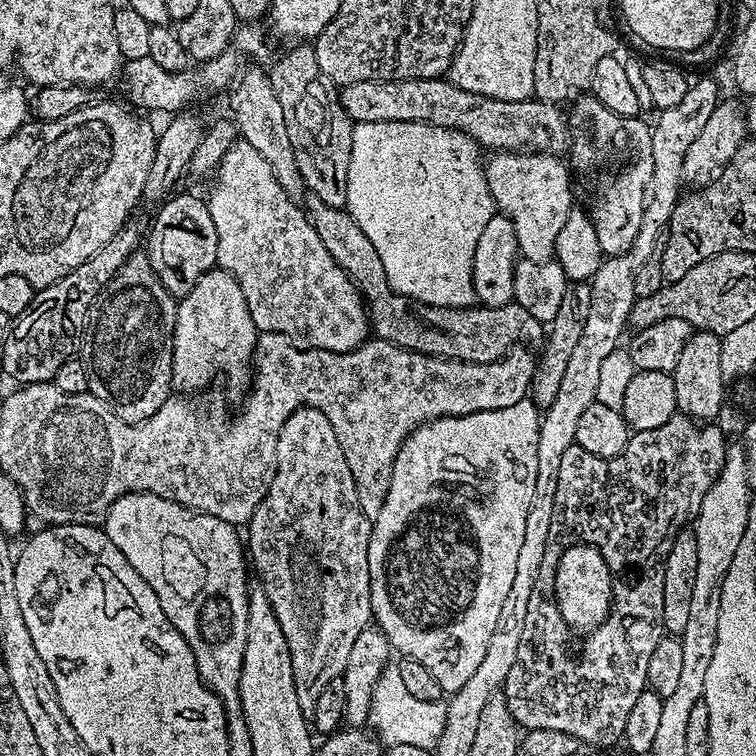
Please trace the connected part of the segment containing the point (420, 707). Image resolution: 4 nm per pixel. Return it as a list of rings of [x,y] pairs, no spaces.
[[[389,666],[378,678],[378,686],[374,686],[374,698],[370,702],[367,727],[385,745],[405,744],[406,746],[422,746],[435,749],[438,738],[446,722],[446,707],[440,702],[422,702],[422,698],[414,698],[414,694],[406,691],[402,683],[399,667]]]

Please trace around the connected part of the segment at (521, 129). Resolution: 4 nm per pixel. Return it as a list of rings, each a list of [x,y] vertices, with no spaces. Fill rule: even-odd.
[[[448,78],[350,82],[339,89],[338,99],[346,114],[356,124],[398,122],[456,128],[471,140],[475,140],[484,150],[560,154],[563,153],[563,148],[565,151],[570,144],[568,121],[557,105],[535,98],[490,98],[474,94],[470,90],[462,90]]]

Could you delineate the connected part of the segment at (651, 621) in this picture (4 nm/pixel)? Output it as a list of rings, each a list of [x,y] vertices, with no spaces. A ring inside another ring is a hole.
[[[674,414],[662,426],[654,426],[654,430],[633,431],[624,451],[623,459],[625,461],[648,460],[648,468],[644,464],[620,464],[606,458],[598,458],[598,454],[590,454],[590,450],[582,450],[582,446],[578,446],[576,443],[570,446],[570,450],[566,450],[566,454],[562,454],[562,466],[558,466],[558,490],[556,491],[560,496],[560,514],[554,517],[554,528],[557,533],[564,530],[570,534],[573,533],[576,538],[585,544],[591,544],[602,554],[602,558],[612,571],[612,609],[608,611],[608,617],[603,622],[587,633],[588,641],[584,644],[584,656],[572,661],[572,656],[568,653],[570,626],[561,618],[556,605],[556,571],[558,570],[561,549],[556,548],[556,546],[549,546],[542,558],[542,566],[536,575],[534,594],[530,594],[530,602],[526,606],[526,630],[522,630],[522,642],[518,642],[518,658],[514,662],[514,670],[510,670],[502,689],[502,695],[510,706],[510,714],[514,714],[514,718],[521,729],[558,730],[564,734],[572,735],[581,745],[589,744],[592,748],[608,748],[611,744],[617,743],[619,745],[623,741],[626,718],[630,715],[630,710],[634,706],[634,701],[638,699],[638,694],[642,694],[646,690],[648,682],[646,666],[650,666],[650,654],[654,654],[654,646],[658,646],[660,639],[666,635],[662,622],[662,578],[666,570],[666,558],[670,554],[670,546],[674,546],[674,538],[678,538],[678,534],[685,531],[695,521],[698,510],[702,506],[702,498],[706,498],[710,486],[714,486],[728,453],[729,437],[724,437],[724,432],[718,425],[719,423],[716,422],[708,422],[698,427],[697,421],[693,420],[691,416]]]

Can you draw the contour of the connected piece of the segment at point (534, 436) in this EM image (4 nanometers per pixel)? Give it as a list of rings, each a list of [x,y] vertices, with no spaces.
[[[525,398],[522,402],[514,402],[514,406],[506,406],[502,410],[482,410],[478,414],[465,416],[443,416],[421,424],[405,438],[404,445],[398,450],[386,502],[382,502],[382,510],[372,520],[368,557],[370,602],[375,627],[382,629],[393,649],[397,653],[401,652],[401,657],[422,662],[422,666],[426,666],[426,670],[430,670],[430,674],[438,678],[441,693],[451,694],[466,686],[474,670],[478,670],[486,654],[486,645],[490,643],[490,634],[494,634],[494,626],[498,623],[498,613],[506,603],[506,594],[510,594],[526,527],[526,513],[530,510],[530,498],[534,498],[534,482],[538,482],[538,434],[541,419],[541,409],[531,399]]]

